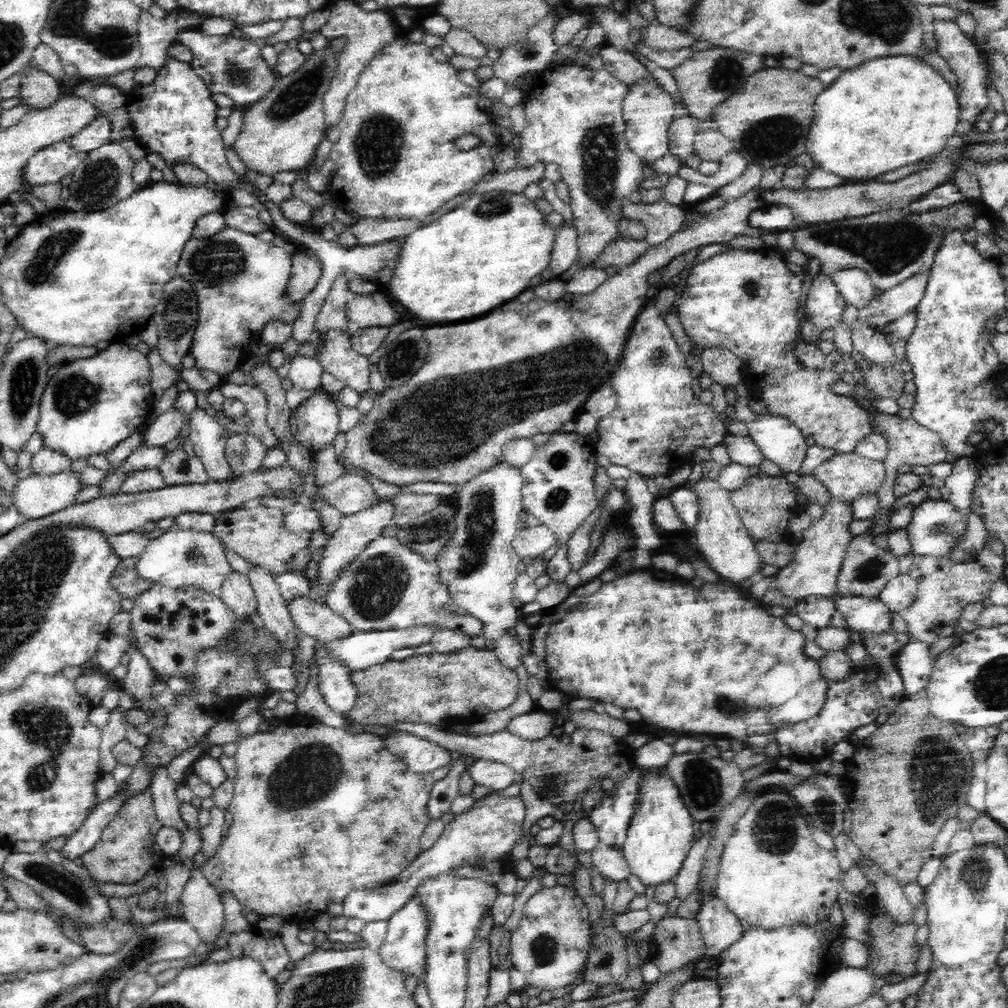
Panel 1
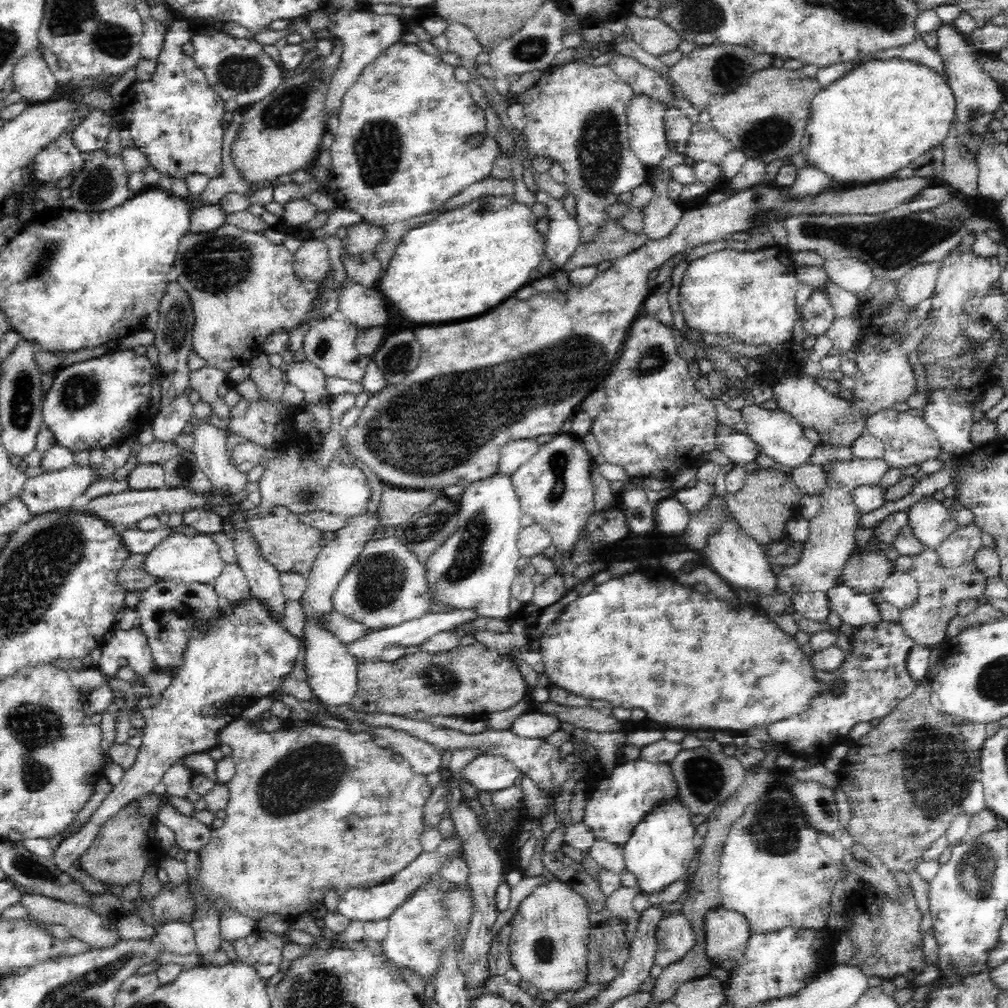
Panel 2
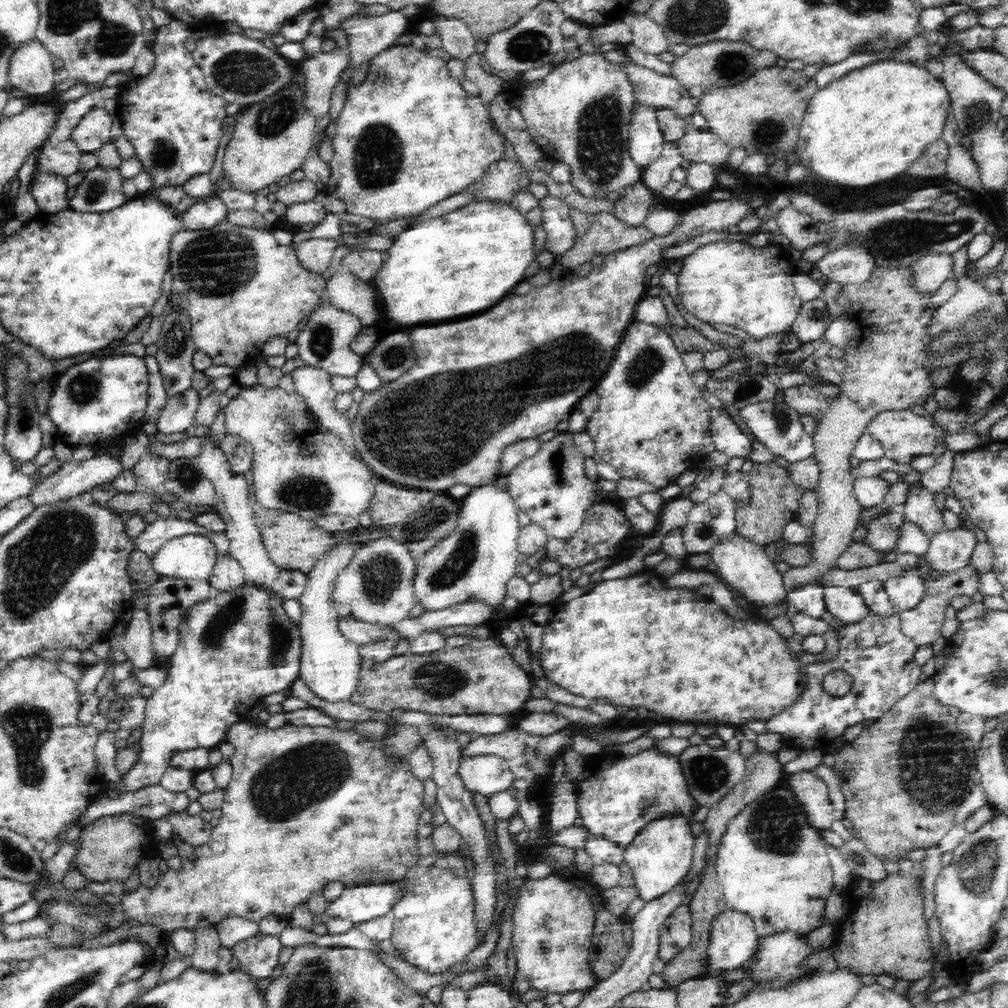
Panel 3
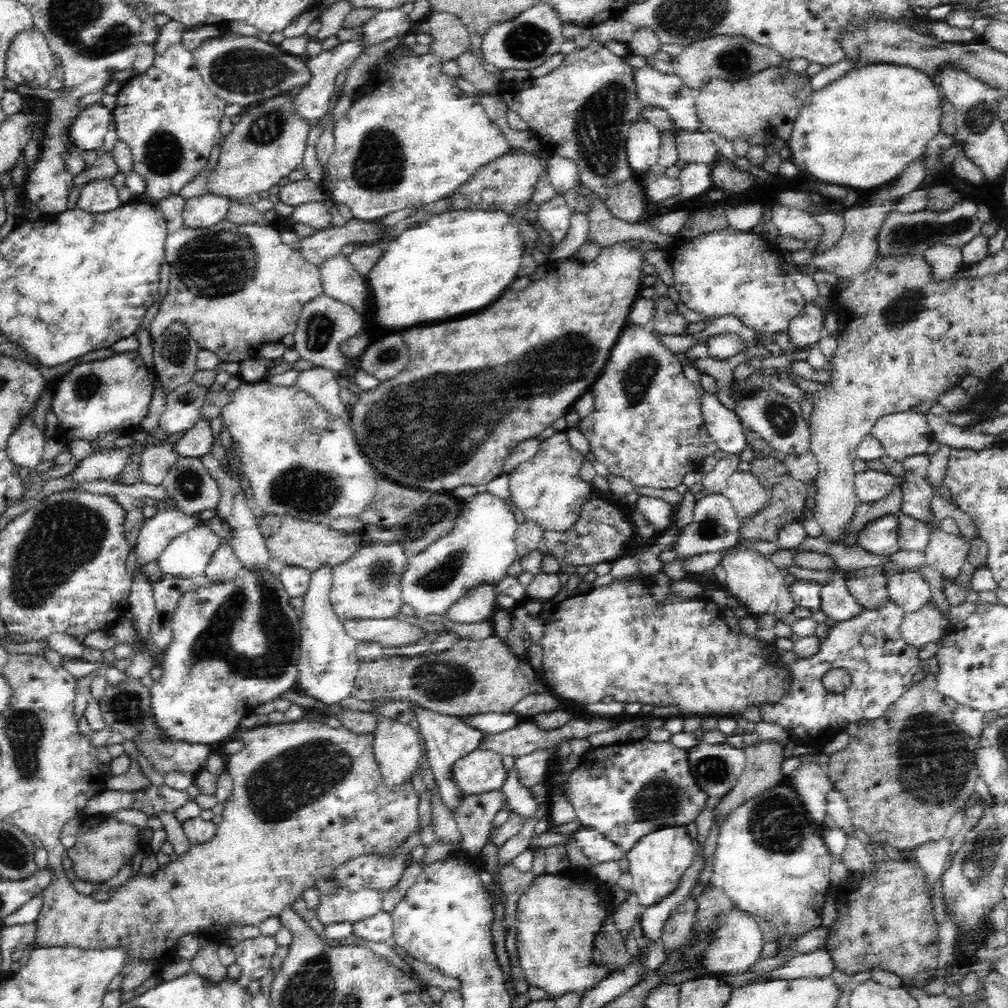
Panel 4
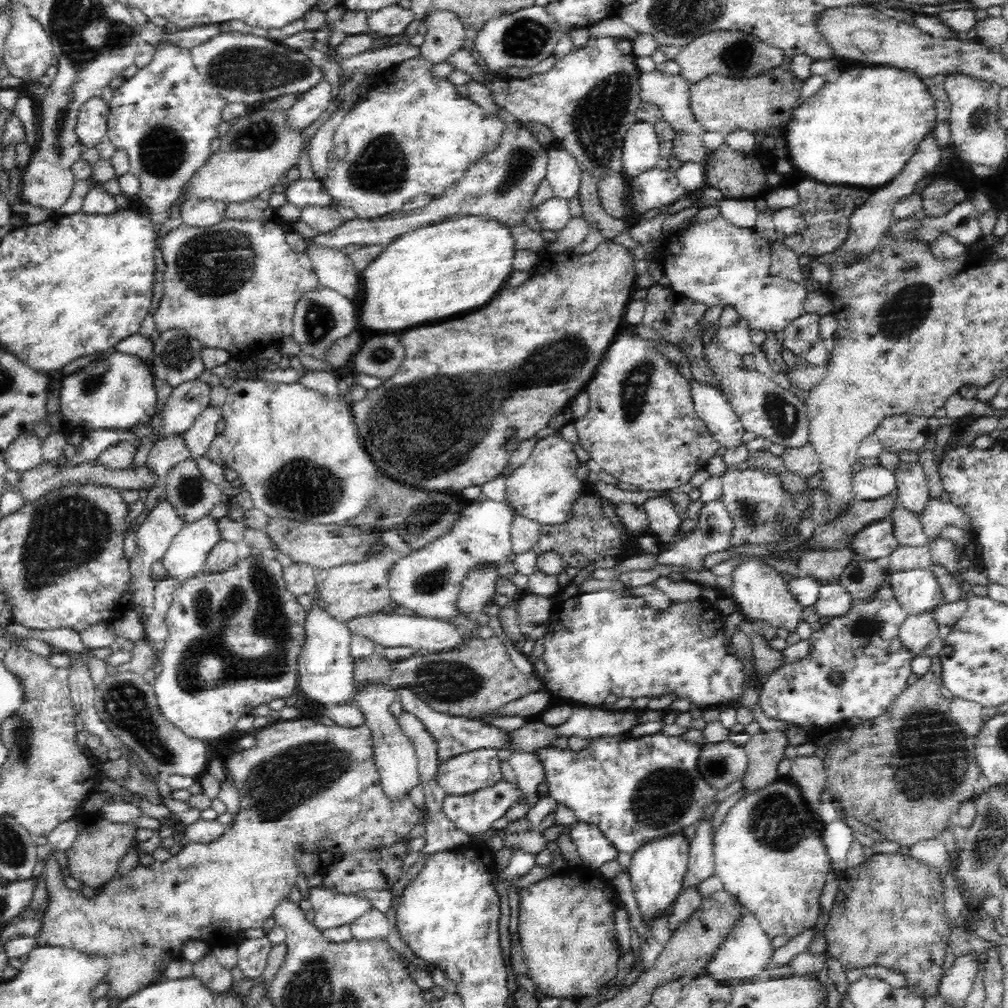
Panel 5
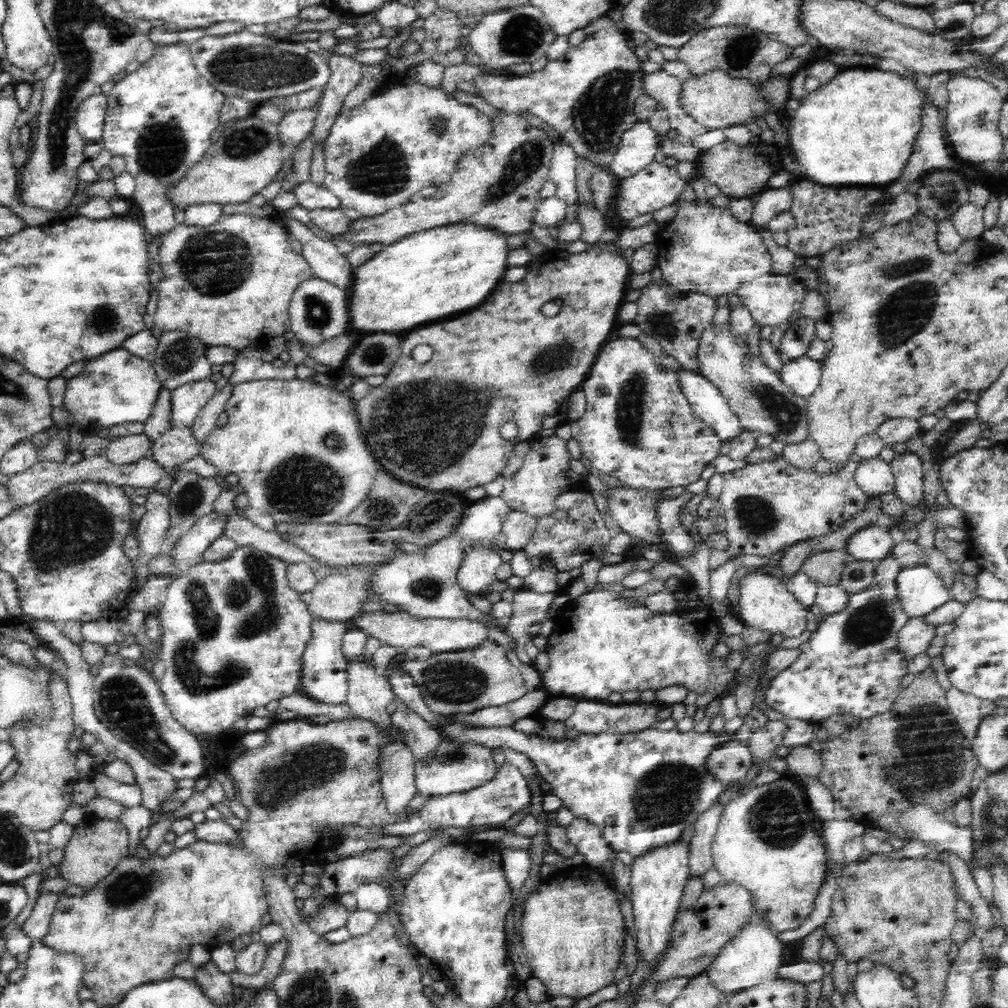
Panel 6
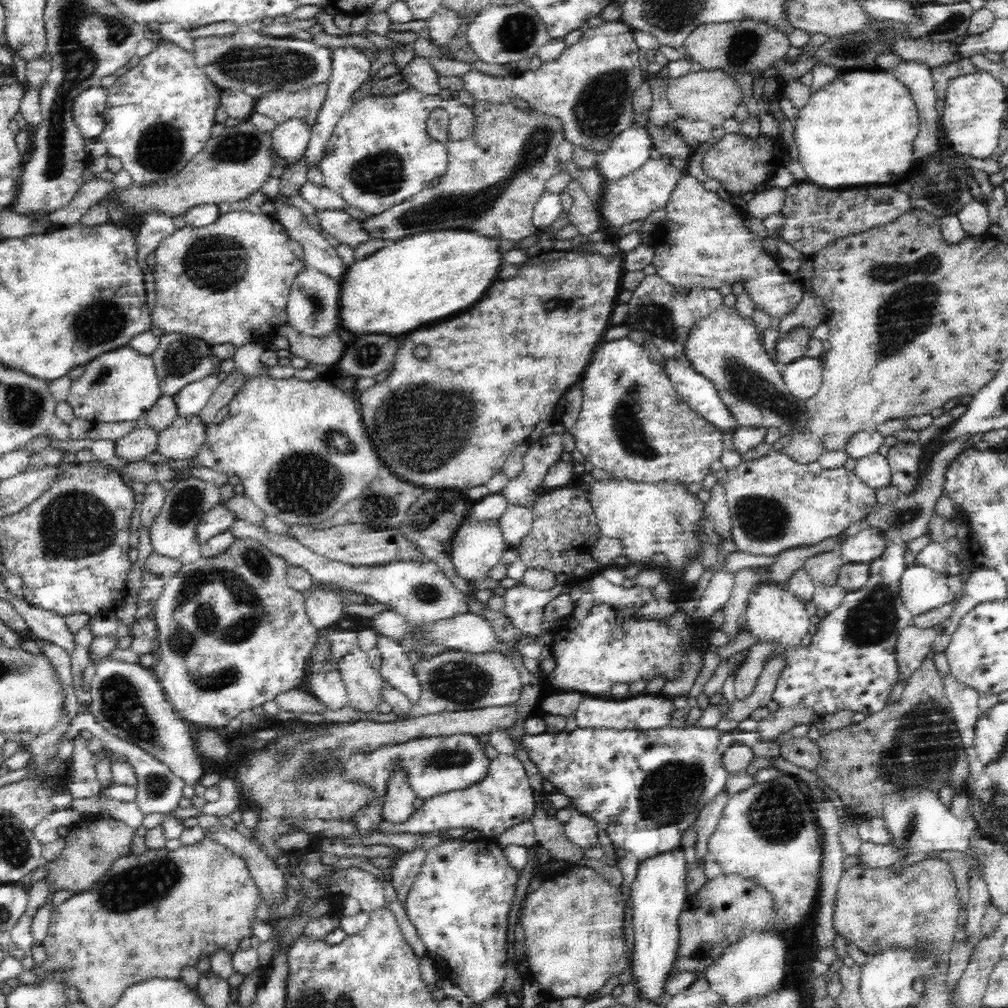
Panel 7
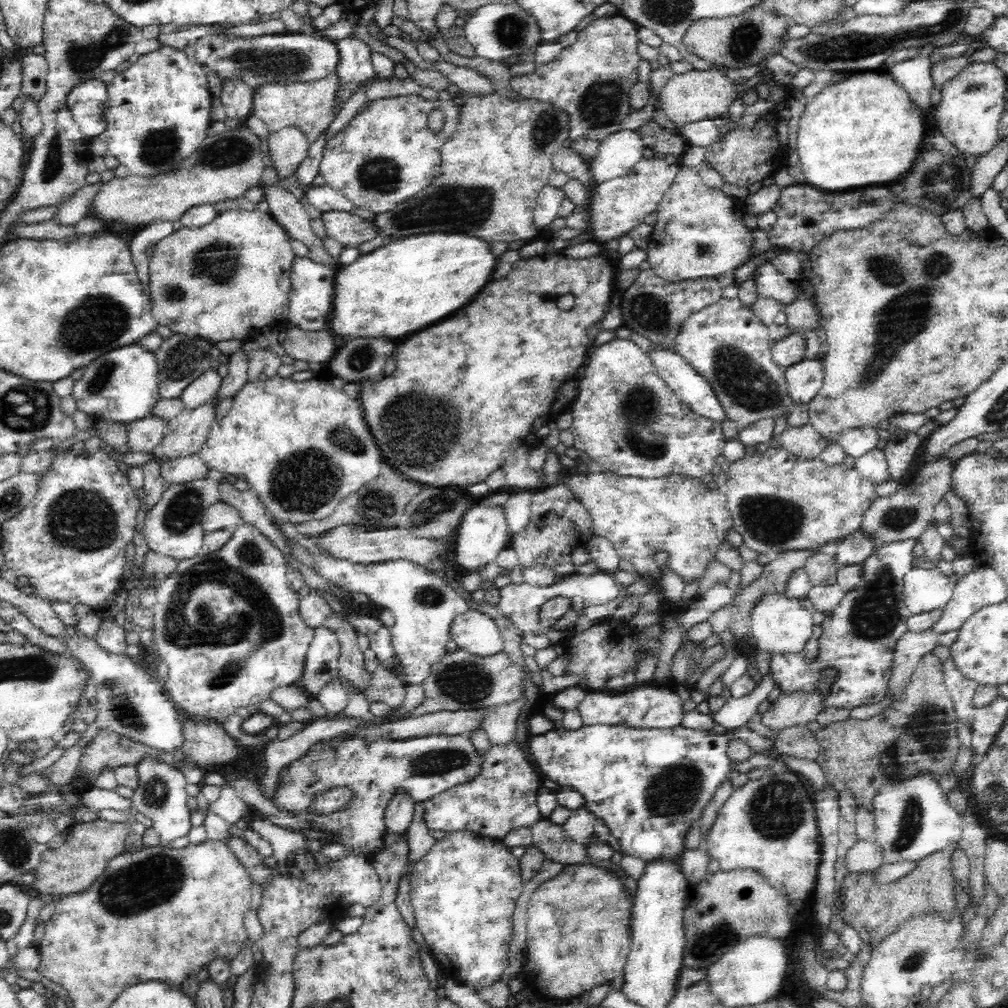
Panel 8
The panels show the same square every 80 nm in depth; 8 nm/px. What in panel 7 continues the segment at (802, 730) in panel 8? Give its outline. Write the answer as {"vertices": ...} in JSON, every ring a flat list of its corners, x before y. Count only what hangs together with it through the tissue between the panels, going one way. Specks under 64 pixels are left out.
{"vertices":[[808,737,785,741,780,745,780,754,784,760,790,762,790,765,796,765,804,770,814,772,820,764,820,747]]}

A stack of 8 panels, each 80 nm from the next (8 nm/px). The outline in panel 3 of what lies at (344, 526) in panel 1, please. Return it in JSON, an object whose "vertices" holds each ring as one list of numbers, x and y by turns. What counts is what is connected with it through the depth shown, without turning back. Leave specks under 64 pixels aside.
{"vertices":[[348,538,348,540,342,540,334,550,328,550,307,574,307,586,299,599,302,616,298,627,302,653,298,676,317,697,323,698,326,702,350,700,352,693,356,690,359,670,363,662,359,654,359,646,340,632,340,616,333,601,337,579,353,560,358,546,360,544]]}

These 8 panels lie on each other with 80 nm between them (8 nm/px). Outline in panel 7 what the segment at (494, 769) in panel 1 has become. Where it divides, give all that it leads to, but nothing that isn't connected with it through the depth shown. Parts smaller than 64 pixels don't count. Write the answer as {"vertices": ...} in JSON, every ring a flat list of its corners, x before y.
{"vertices":[[469,734,452,736,432,736,412,739,408,742,378,746,376,750,354,750,348,762,341,768,344,780,370,789,370,800,352,816,352,822,359,828,358,834,368,834,374,826,383,820,383,803,388,792,387,784,400,769,408,777,408,784,417,798,424,801,453,791,465,790,480,782,490,766,490,758,484,751,484,745,478,737]]}

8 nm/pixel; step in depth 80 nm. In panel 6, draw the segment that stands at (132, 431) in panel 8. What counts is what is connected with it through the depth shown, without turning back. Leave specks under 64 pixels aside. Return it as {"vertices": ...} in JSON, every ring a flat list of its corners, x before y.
{"vertices":[[144,432,132,434,111,440,104,455,112,464,132,464,149,456,151,446]]}

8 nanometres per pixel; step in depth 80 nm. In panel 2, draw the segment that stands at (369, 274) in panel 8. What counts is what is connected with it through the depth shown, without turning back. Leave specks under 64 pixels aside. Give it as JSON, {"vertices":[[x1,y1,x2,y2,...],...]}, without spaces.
{"vertices":[[481,196,410,229,396,247,390,268,378,286,402,318,410,322,440,324,484,314,531,282,530,272,536,270,544,258,545,238,536,224,537,218,530,207,518,203,512,196]]}

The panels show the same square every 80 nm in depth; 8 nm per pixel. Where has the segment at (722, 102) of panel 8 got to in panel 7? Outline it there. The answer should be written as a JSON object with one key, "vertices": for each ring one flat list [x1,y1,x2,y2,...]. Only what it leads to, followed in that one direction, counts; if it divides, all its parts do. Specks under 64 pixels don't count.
{"vertices":[[701,70,672,79,667,86,667,100,670,100,671,110,682,117,704,121,714,127,722,127,722,122,734,117,738,106,743,103,740,84,722,70]]}

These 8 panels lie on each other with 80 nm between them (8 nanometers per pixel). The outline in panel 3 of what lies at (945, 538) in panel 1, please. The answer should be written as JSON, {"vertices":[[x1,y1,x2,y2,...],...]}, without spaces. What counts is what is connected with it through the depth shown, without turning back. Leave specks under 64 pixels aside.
{"vertices":[[918,481,910,484,908,498,904,502,905,520,920,527,928,538,946,531,943,511,934,498,934,493,926,490]]}

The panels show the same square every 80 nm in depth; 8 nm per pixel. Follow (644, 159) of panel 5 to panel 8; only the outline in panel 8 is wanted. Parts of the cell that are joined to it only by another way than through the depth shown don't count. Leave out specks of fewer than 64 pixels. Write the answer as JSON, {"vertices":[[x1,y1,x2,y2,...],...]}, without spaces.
{"vertices":[[620,129,600,142,591,160,589,170,596,185,614,178,625,176,642,160,642,152,647,148,642,135,634,130]]}

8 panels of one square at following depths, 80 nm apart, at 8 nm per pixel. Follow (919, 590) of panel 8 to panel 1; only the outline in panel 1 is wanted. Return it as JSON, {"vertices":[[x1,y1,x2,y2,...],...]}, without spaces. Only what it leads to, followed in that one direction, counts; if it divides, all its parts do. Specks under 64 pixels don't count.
{"vertices":[[900,575,890,580,879,595,879,600,884,602,893,612,901,613,916,599,918,590,917,580,909,575]]}

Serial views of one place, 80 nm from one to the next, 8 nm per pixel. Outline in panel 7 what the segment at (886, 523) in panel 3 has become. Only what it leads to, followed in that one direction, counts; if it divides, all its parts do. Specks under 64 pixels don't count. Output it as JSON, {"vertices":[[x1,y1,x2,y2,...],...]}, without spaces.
{"vertices":[[862,525,846,533,838,551,845,564,872,563,884,553,886,546,887,541,877,529]]}

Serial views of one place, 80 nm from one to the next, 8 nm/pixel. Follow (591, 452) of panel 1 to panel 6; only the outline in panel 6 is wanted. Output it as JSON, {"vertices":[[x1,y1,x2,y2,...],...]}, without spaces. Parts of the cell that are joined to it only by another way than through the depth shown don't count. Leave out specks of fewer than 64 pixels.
{"vertices":[[554,434,539,437,532,441,531,448,526,454,523,465,514,476,506,477,502,498,509,504,511,510,524,512,536,519,541,516,552,515,556,510,556,500,560,492,573,490,570,480,566,477,570,470,572,456,566,447,567,440]]}

